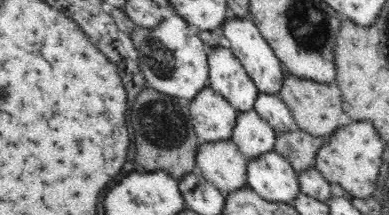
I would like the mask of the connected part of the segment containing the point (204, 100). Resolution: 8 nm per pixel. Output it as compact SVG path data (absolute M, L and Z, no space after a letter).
M211 87L201 88L189 101L190 119L201 143L231 139L238 110Z

